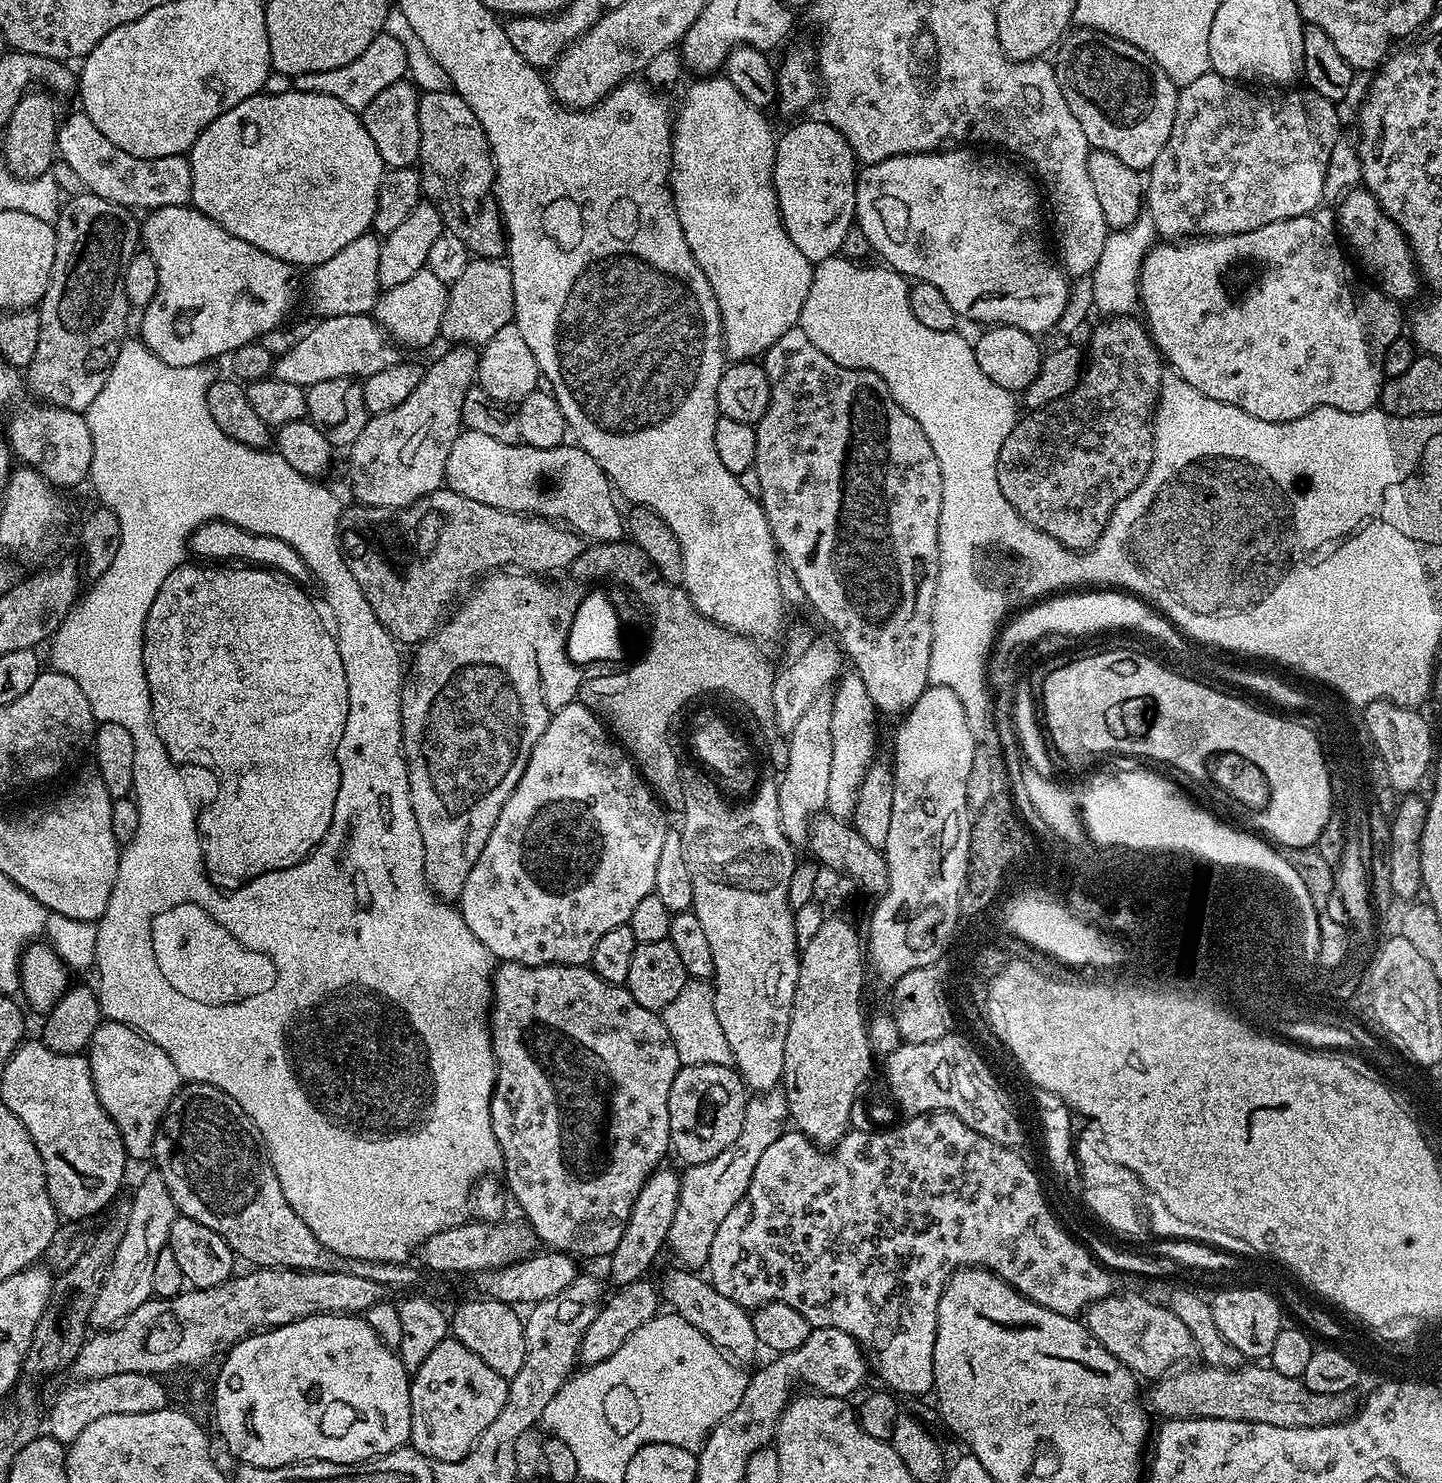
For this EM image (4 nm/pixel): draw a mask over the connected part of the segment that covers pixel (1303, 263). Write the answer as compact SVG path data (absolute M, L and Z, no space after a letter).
M1312 214L1286 218L1282 222L1270 222L1270 226L1258 226L1258 230L1246 230L1242 234L1233 236L1185 238L1179 242L1160 242L1148 251L1140 271L1139 307L1142 312L1144 308L1142 320L1152 338L1152 343L1156 345L1156 351L1162 357L1163 363L1167 367L1168 364L1172 367L1169 369L1175 375L1182 377L1206 398L1214 398L1218 402L1238 406L1238 410L1246 410L1246 414L1254 418L1279 424L1302 418L1322 406L1334 406L1343 412L1365 412L1379 405L1380 391L1384 389L1386 379L1384 375L1386 350L1390 342L1394 342L1402 335L1401 305L1391 300L1375 284L1361 275L1357 265L1346 255L1337 233L1333 229L1332 233L1322 221L1315 220L1316 218Z

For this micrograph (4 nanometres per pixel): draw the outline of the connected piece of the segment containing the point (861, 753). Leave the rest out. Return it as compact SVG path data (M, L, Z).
M855 670L845 671L832 692L830 731L834 737L834 759L830 761L830 783L826 793L826 811L839 820L847 821L855 813L856 794L870 764L868 755L876 744L876 719L878 713L870 694L866 694L866 682L862 682Z

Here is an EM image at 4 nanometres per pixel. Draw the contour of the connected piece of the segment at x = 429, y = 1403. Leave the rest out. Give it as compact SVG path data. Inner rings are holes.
M454 1338L434 1346L410 1383L410 1446L438 1462L458 1462L466 1458L476 1439L502 1414L502 1406L506 1406L508 1379L498 1374L498 1370L490 1370L474 1350L468 1350Z

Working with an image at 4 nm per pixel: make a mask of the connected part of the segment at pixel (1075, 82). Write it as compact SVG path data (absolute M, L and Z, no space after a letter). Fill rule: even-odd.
M1077 27L1069 31L1060 41L1055 56L1054 67L1058 86L1062 86L1062 98L1066 98L1066 106L1070 106L1074 118L1078 118L1078 126L1082 126L1082 134L1086 134L1089 145L1095 151L1114 154L1118 162L1126 162L1126 166L1131 168L1151 168L1158 154L1162 154L1162 146L1166 146L1170 130L1174 130L1180 97L1176 84L1168 77L1166 70L1162 70L1154 58L1138 50L1138 46L1130 46L1130 42L1105 32L1096 32L1093 28Z

